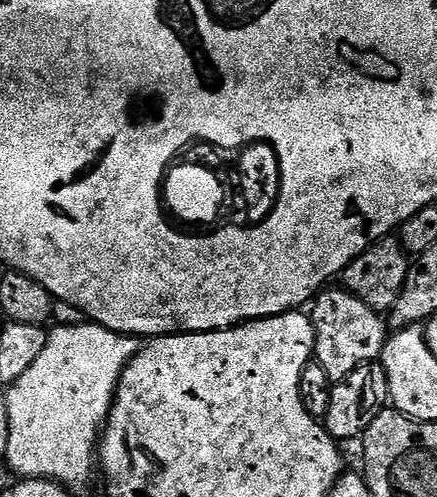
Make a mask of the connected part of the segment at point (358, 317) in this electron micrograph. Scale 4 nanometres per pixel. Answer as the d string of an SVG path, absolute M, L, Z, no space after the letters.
M325 288L316 295L310 306L310 317L316 337L314 360L318 364L322 364L326 376L330 376L330 380L335 384L346 380L346 376L350 376L350 372L354 372L354 368L375 363L375 358L377 361L383 355L384 343L388 341L390 330L386 322L386 327L384 327L384 322L380 319L383 317L377 311L370 309L366 304L362 304L362 300L358 300L358 296L354 296L347 288L332 289Z

